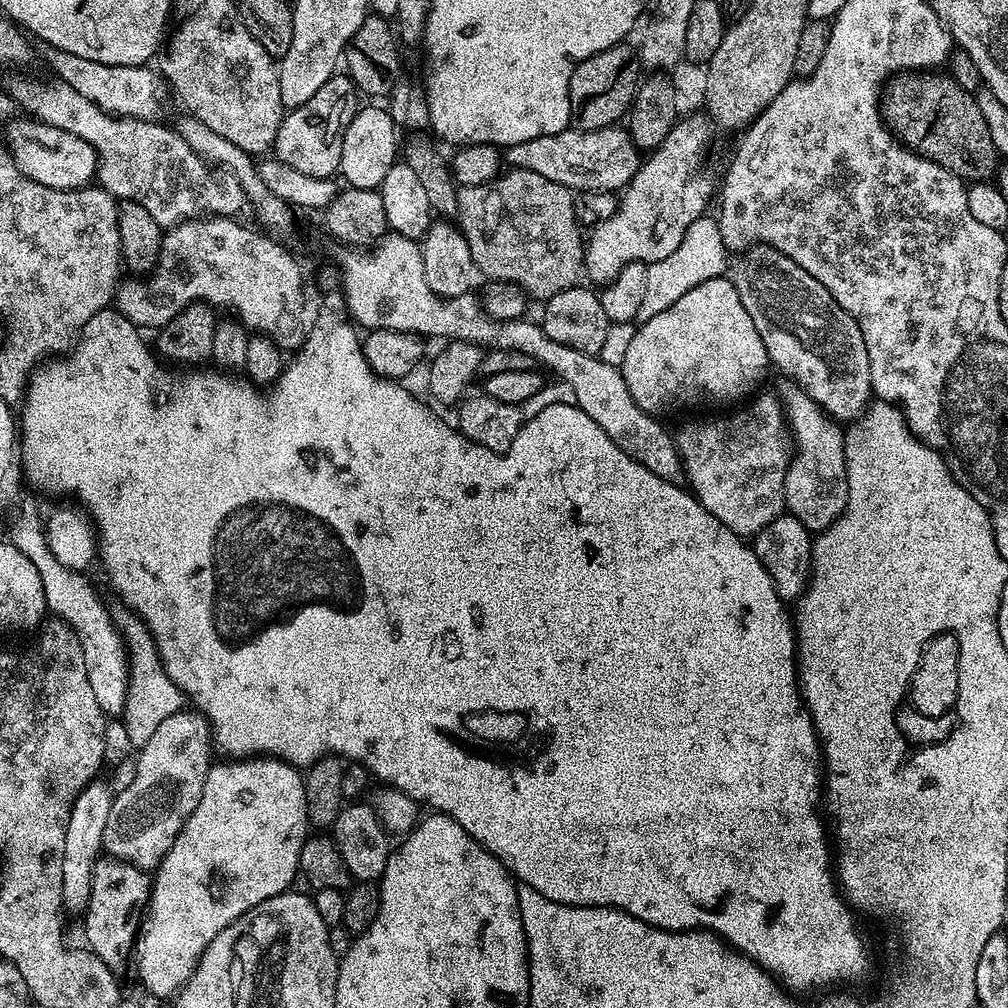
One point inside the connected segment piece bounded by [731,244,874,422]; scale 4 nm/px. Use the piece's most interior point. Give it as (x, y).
(818, 345)

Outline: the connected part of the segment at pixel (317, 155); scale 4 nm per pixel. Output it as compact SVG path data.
M346 74L332 75L308 102L285 115L276 135L275 159L310 178L326 180L335 177L340 171L343 135L358 109L356 96L358 89L351 78Z

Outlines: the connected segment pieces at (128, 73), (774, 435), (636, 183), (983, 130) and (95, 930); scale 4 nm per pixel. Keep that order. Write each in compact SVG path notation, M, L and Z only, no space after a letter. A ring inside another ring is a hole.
M37 43L34 52L37 59L40 58L54 72L52 74L57 79L78 91L78 94L90 102L94 102L103 112L115 117L127 117L147 122L158 118L157 115L162 108L164 96L167 97L168 88L163 77L153 67L147 65L106 66L104 63L90 62L89 59L60 51L48 43Z
M757 395L755 399L748 402L753 402L753 404L745 403L743 406L740 406L745 406L745 408L740 408L737 412L730 413L729 416L716 416L713 420L692 420L689 424L682 425L680 433L675 433L674 436L676 449L680 451L680 461L684 464L683 475L686 477L686 480L688 476L688 481L686 481L687 487L692 495L696 497L696 501L702 506L706 506L706 510L710 510L710 514L714 514L714 518L718 518L718 522L722 522L730 530L734 530L734 534L745 538L755 537L756 533L761 532L766 526L770 526L770 522L777 520L785 511L784 483L786 482L786 474L788 473L788 468L792 465L794 455L792 429L788 427L788 418L784 414L784 406L780 402L779 395L759 396Z
M685 115L677 119L670 134L651 151L652 157L641 163L623 189L616 212L591 229L587 237L583 271L593 285L608 284L630 262L637 260L649 265L678 250L686 230L690 230L690 222L705 215L704 207L714 200L712 176L704 169L712 132L714 125L707 115Z
M913 70L893 75L882 92L884 123L905 148L912 149L928 160L938 162L938 166L950 170L960 180L991 181L998 171L1002 157L996 152L994 141L990 138L990 126L986 126L986 118L982 118L982 110L978 110L975 95L962 90L962 86L958 86L952 75L939 76L940 74L936 70Z
M107 854L97 859L90 886L90 902L82 913L82 920L84 936L88 939L87 947L107 968L119 970L127 964L129 967L149 895L150 876L145 869L136 868Z

